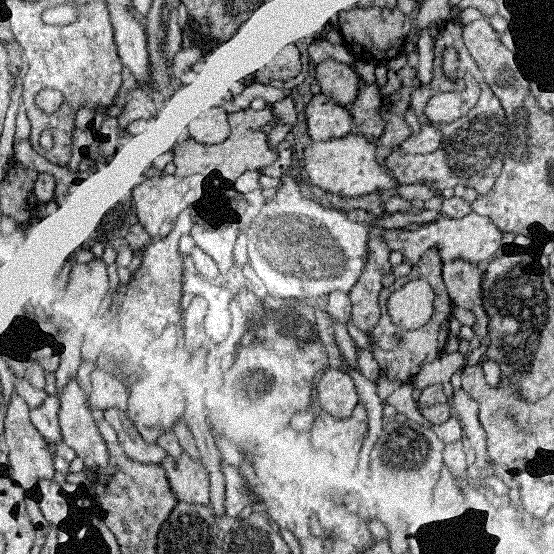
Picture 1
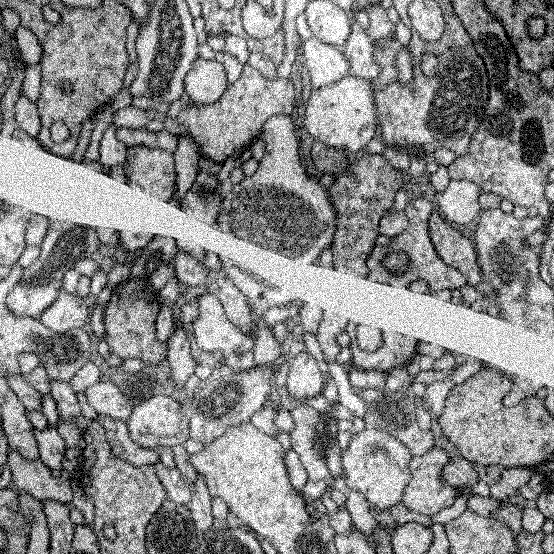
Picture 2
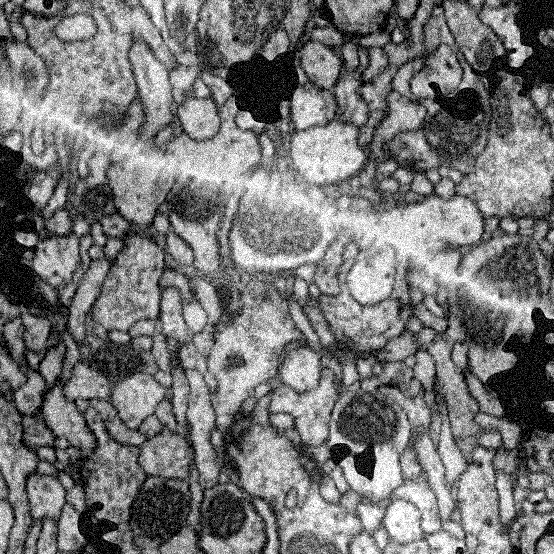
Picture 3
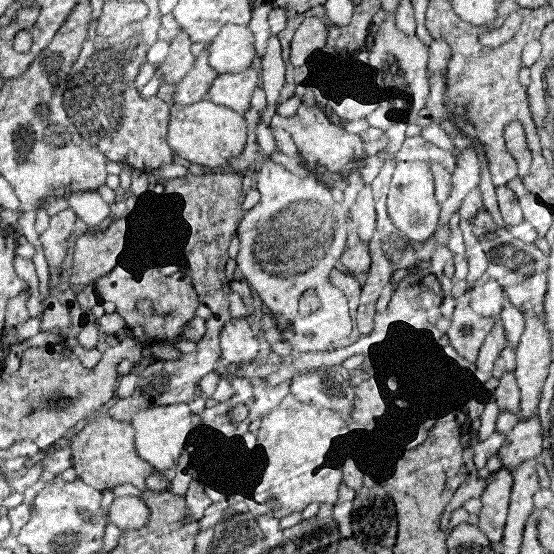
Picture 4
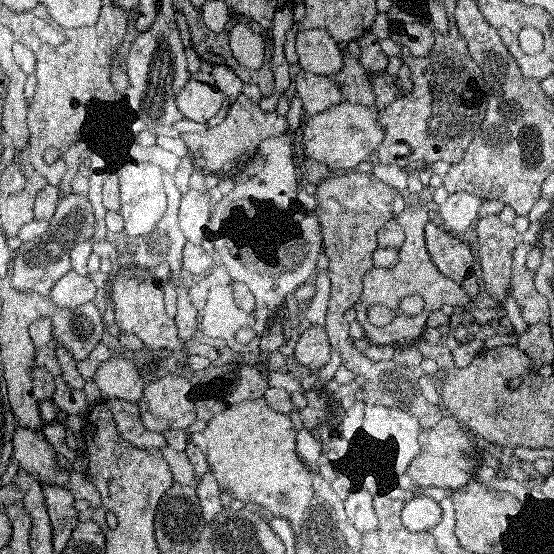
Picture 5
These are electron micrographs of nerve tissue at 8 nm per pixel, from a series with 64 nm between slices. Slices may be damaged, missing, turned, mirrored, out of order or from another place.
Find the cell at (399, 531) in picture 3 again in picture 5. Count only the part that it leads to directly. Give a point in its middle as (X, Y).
(420, 514)

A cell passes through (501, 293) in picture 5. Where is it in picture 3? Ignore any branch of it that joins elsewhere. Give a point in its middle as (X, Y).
(505, 282)

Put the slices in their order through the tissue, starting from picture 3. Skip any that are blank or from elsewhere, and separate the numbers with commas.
3, 1, 2, 5, 4

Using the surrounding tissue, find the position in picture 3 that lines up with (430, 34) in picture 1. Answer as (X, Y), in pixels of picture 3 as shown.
(413, 11)

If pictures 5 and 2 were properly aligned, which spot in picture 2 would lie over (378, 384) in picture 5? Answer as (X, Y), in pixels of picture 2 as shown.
(370, 409)

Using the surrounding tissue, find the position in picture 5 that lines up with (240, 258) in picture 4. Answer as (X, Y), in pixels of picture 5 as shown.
(313, 258)

